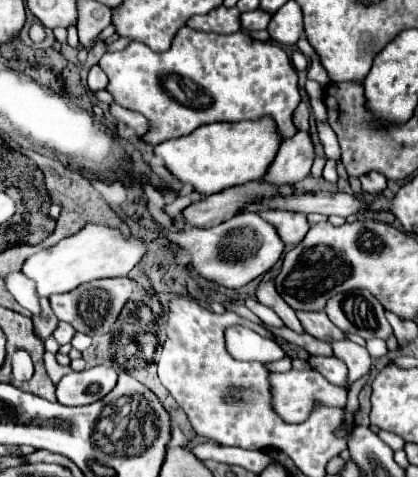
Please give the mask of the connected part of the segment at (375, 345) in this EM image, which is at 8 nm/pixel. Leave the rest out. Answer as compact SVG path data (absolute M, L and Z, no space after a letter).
M377 337L368 340L366 347L372 357L381 357L388 353L385 340Z

